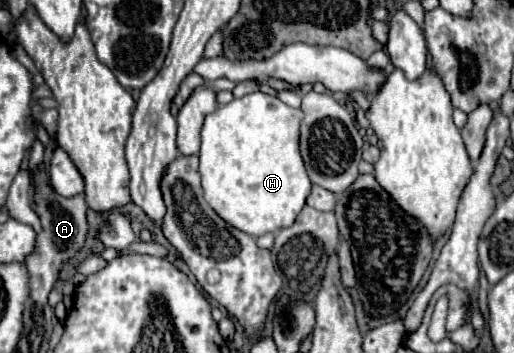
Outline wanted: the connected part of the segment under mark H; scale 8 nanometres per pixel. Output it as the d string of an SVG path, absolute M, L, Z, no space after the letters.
M220 91L217 100L219 108L204 120L202 146L198 152L206 202L224 222L254 238L292 226L312 186L299 149L300 122L304 114L298 108L286 106L276 96L266 96L262 92L234 98L231 91Z

